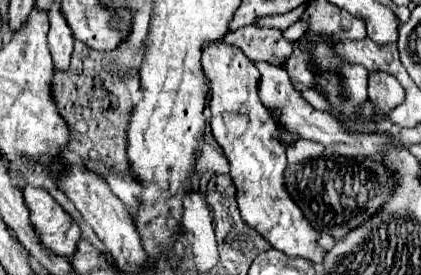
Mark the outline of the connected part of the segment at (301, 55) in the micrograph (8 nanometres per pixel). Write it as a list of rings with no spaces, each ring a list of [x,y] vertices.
[[[304,46],[294,48],[294,52],[292,52],[292,56],[286,60],[284,68],[286,68],[286,72],[290,74],[292,80],[302,82],[302,84],[306,84],[308,88],[312,88],[312,86],[316,84],[316,78],[310,74],[310,56],[308,56],[308,52],[306,52]]]

